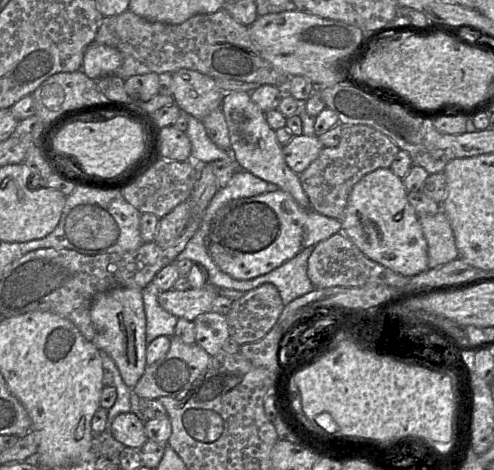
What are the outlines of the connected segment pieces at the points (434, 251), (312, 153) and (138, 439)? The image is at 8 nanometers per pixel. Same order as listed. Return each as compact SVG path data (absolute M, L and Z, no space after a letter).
M442 210L435 215L418 217L427 242L428 269L460 257L453 230Z
M299 135L293 136L282 152L287 165L299 175L318 157L322 149L317 135Z
M133 412L119 414L111 423L111 435L124 446L140 450L148 440L145 422Z

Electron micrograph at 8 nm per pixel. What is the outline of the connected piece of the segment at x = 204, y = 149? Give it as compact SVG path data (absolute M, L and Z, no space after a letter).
M189 114L186 131L191 141L191 158L196 164L206 164L215 160L233 159L231 150L218 147L208 136L202 120Z

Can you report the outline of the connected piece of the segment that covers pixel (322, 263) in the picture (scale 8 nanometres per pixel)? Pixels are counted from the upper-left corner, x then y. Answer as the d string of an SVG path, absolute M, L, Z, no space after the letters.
M342 232L319 242L308 259L307 276L314 288L361 287L369 284L401 287L411 277L403 276L367 258Z

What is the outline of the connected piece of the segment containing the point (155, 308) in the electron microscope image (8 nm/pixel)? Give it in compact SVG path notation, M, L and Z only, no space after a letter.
M152 281L142 291L146 315L146 343L159 336L174 336L178 318L164 310L158 302L159 290Z

